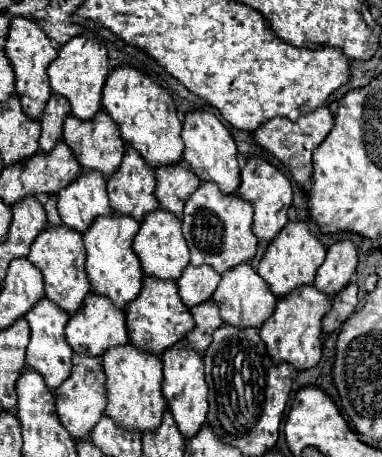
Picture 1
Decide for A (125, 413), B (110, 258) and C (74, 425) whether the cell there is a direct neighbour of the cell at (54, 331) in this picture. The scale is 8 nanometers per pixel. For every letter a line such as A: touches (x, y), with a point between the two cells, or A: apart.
A: apart
B: apart
C: touches (68, 373)

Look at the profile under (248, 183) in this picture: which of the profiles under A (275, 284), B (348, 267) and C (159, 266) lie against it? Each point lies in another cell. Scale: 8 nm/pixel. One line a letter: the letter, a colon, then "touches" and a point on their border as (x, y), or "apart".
A: touches (278, 233)
B: apart
C: apart

